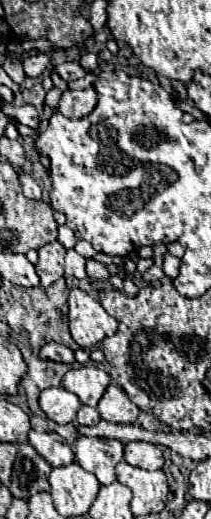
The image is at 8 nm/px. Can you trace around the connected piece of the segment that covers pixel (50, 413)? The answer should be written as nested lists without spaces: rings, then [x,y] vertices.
[[[59,386],[59,388],[43,390],[39,396],[39,406],[53,422],[69,424],[75,420],[75,414],[81,408],[81,402],[73,392]]]

